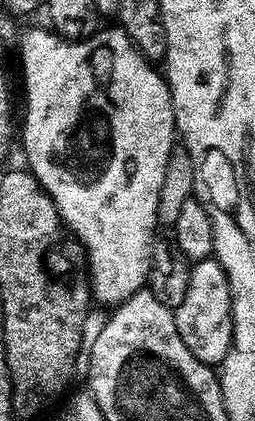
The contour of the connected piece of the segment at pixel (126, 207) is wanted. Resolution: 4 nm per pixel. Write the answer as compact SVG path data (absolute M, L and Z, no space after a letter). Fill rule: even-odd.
M116 25L106 28L105 31L104 28L97 29L87 39L73 40L66 39L63 35L57 35L51 29L43 31L40 27L32 27L20 35L20 67L24 70L24 155L28 158L27 170L32 172L33 177L42 185L44 192L54 201L65 228L73 236L77 235L75 238L86 256L86 270L95 302L100 305L122 304L148 282L148 270L152 267L152 245L154 236L157 234L155 231L158 231L156 222L158 189L162 189L166 161L170 157L174 140L178 135L172 108L172 94L168 92L165 76L161 72L159 75L152 68L155 66L136 50L132 38Z

